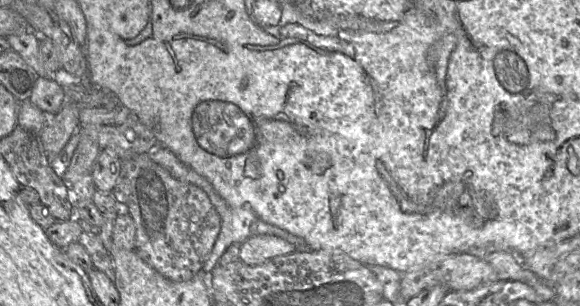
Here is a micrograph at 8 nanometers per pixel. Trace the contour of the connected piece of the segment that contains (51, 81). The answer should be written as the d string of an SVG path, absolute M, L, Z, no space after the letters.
M39 76L29 98L33 104L49 116L57 114L66 102L61 82L52 76Z

